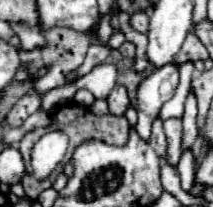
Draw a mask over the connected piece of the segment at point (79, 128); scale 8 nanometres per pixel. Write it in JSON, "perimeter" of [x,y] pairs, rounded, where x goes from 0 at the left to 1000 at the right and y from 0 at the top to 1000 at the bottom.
{"perimeter":[[[347,498],[347,507],[310,507],[272,536],[254,536],[244,604],[225,604],[207,623],[160,623],[160,633],[122,643],[113,671],[160,662],[160,681],[169,681],[178,662],[197,662],[225,633],[300,633],[329,662],[329,710],[319,710],[319,739],[300,749],[300,787],[319,787],[347,720],[423,671],[498,681],[507,700],[582,700],[601,671],[610,604],[601,604],[592,565],[526,556],[526,546],[441,556],[413,517],[376,517],[366,498]]]}

